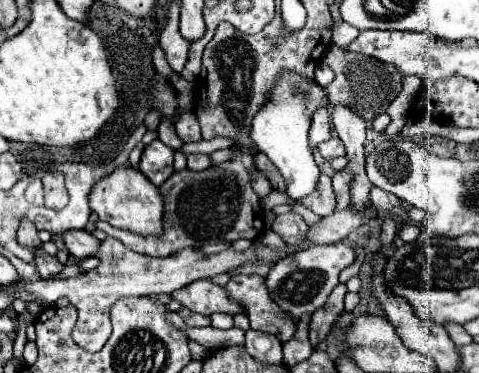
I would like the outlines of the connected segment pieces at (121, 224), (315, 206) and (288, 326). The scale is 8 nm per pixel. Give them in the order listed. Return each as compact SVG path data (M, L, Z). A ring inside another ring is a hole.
M118 168L110 176L102 178L90 194L90 208L100 216L100 220L108 222L120 230L132 230L132 234L140 234L144 238L160 234L164 230L164 202L160 190L144 178L142 172L134 168Z
M320 174L316 190L308 198L304 198L300 202L304 206L308 206L310 210L314 210L318 216L332 214L334 208L336 208L336 196L334 196L334 190L332 190L332 184L330 184L330 176Z
M232 276L226 290L232 290L230 296L248 310L252 330L274 334L280 342L288 342L294 336L294 322L272 302L262 276Z

